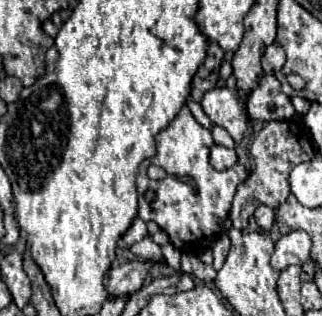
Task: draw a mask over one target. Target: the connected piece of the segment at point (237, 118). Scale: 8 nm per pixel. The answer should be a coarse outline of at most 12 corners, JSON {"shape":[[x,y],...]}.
{"shape":[[209,90],[199,104],[241,142],[247,116],[237,90]]}

